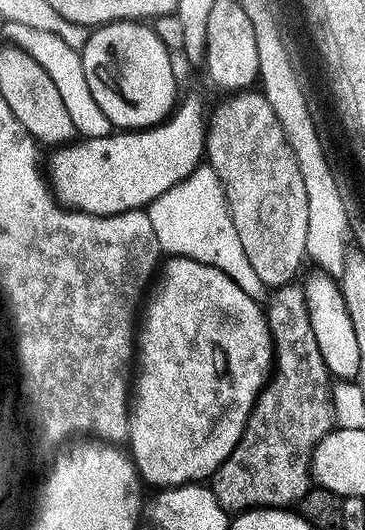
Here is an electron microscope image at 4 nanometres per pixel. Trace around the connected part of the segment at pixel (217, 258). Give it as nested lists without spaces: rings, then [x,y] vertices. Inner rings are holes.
[[[199,166],[185,182],[178,183],[160,198],[154,199],[148,214],[156,232],[156,241],[165,254],[200,261],[220,269],[253,299],[261,300],[267,294],[268,288],[262,284],[243,251],[222,184],[207,166]]]

